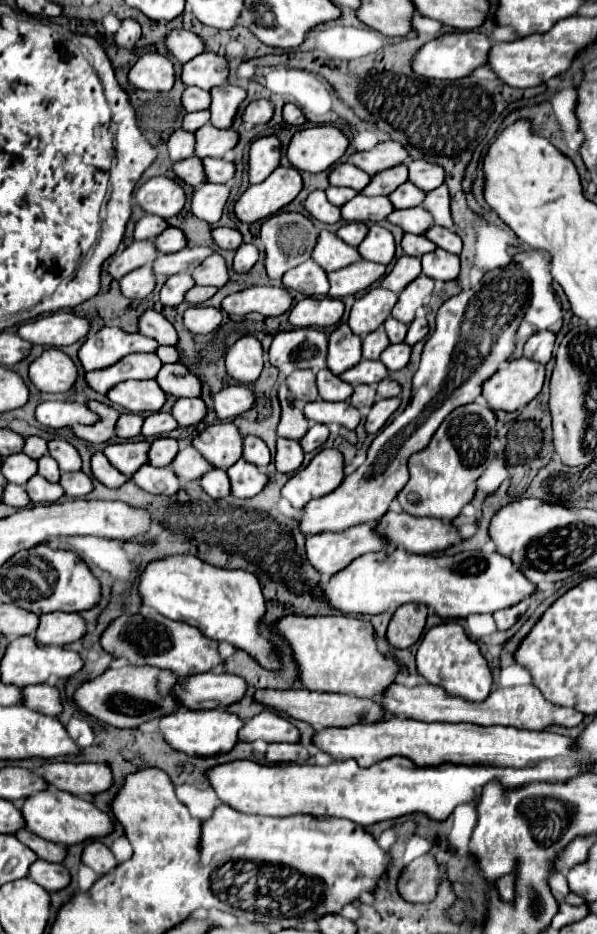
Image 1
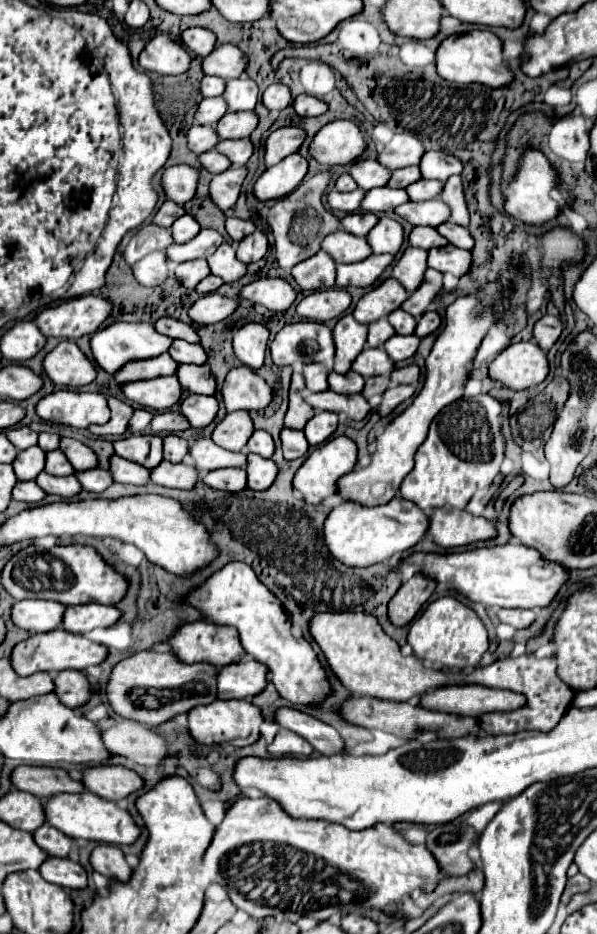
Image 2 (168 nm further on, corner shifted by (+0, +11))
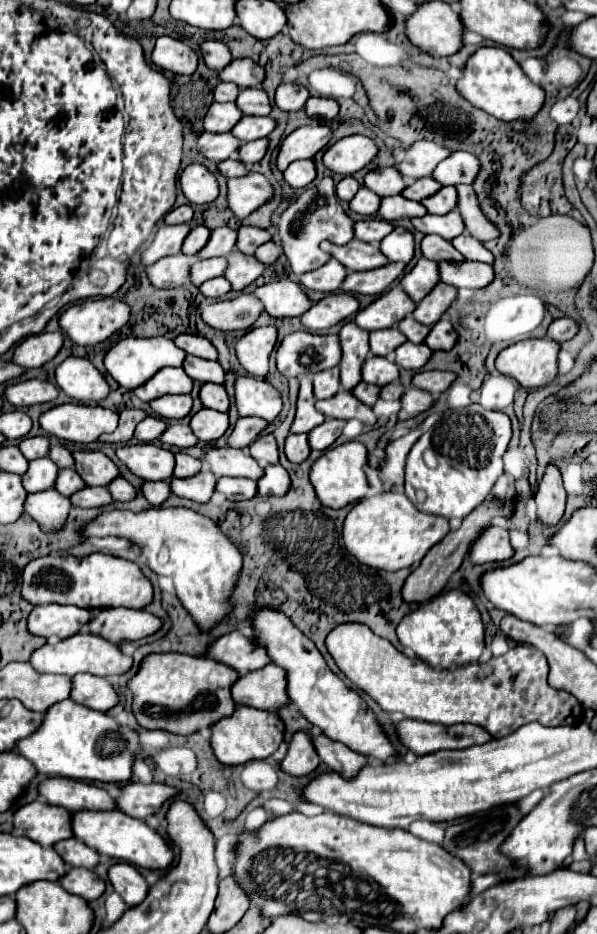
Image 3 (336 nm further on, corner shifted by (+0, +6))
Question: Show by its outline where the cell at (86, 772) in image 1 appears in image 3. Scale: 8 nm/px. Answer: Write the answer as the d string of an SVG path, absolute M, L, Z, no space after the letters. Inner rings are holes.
M128 783L116 799L118 809L136 819L146 819L160 811L160 807L178 797L178 789L164 783Z

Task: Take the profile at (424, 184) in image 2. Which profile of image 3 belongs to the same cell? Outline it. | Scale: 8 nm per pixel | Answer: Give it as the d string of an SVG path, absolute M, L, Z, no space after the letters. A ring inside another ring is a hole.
M442 187L434 197L428 197L426 201L422 201L428 213L434 213L434 215L450 213L456 207L456 203L458 203L456 187Z

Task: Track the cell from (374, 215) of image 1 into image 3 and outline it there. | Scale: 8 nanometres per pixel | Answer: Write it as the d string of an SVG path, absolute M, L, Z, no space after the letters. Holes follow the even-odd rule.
M402 195L396 197L386 197L382 199L382 205L378 209L378 215L386 221L398 221L398 219L412 219L412 217L422 217L426 215L426 207L418 201L404 199Z

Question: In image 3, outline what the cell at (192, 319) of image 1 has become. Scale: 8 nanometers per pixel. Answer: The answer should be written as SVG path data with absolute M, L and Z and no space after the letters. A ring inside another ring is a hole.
M242 293L232 301L218 301L202 311L202 319L220 331L246 331L264 311L254 293Z

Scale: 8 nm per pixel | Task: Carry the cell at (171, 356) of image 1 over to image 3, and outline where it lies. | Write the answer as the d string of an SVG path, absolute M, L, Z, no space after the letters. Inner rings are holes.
M188 355L182 367L184 367L184 371L186 371L194 381L224 385L224 379L226 379L226 377L224 377L224 369L222 369L220 363L216 363L216 361L206 361L206 359L198 359L198 357Z

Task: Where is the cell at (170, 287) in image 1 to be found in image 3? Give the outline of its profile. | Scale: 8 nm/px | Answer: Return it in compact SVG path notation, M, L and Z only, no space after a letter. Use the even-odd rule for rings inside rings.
M226 257L202 259L202 261L196 261L196 263L192 265L190 281L198 287L198 285L202 285L206 279L214 279L214 277L224 275L226 269L228 269L228 261L226 261Z

